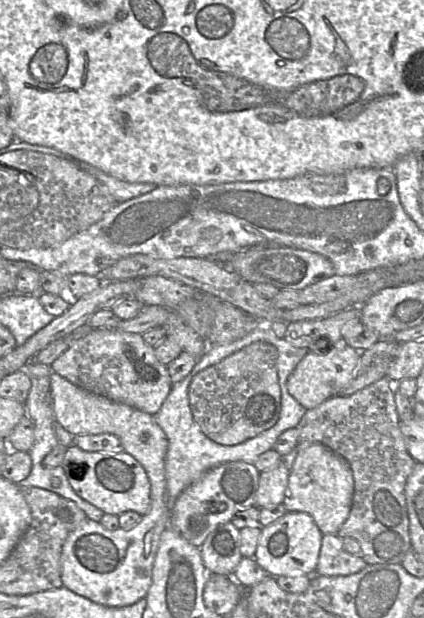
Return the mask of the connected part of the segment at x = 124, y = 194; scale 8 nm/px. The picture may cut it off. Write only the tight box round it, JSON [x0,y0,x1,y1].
[74,161,158,203]

